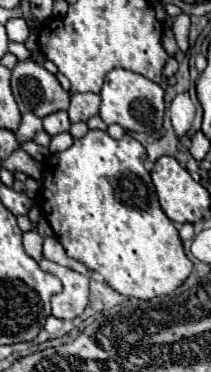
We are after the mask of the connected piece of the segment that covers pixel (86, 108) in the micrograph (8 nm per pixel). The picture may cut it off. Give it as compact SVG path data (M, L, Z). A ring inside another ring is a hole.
M72 93L70 97L70 121L88 121L92 115L98 113L100 95L96 93Z

